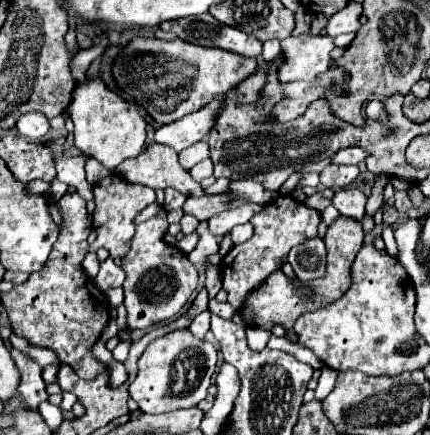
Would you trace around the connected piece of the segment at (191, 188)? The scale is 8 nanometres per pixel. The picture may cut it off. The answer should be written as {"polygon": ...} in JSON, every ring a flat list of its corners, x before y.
{"polygon":[[152,143,150,149,140,153,138,157,124,159,116,169,116,175,132,183,148,185,152,189,164,189,172,185,186,197,206,195,202,185,196,183,190,173,178,163,178,153,156,143]]}

